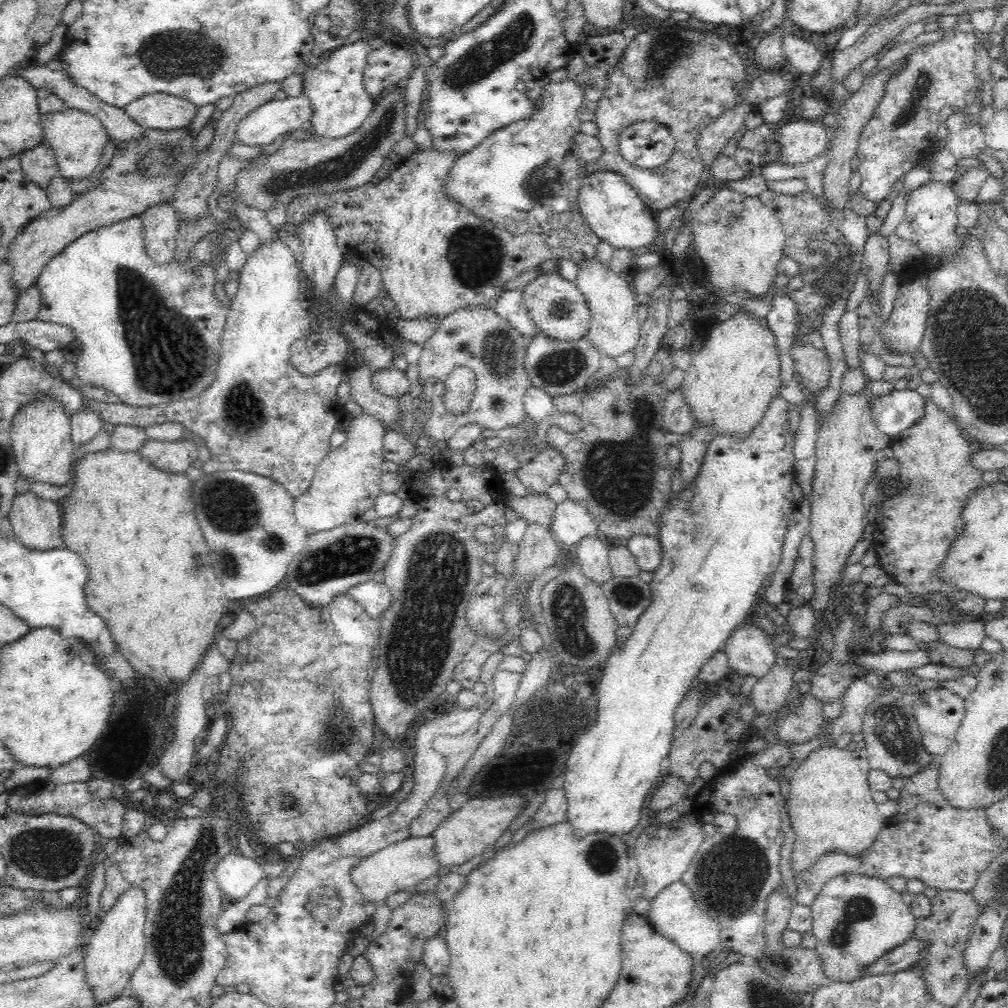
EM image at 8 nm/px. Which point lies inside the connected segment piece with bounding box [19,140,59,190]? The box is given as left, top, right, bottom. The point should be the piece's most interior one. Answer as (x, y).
(39, 163)

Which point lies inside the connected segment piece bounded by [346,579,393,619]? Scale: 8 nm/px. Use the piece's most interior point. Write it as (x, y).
(374, 596)

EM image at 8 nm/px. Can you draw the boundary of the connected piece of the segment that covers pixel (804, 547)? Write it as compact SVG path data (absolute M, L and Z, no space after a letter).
M809 534L802 537L796 568L792 572L789 588L802 595L806 602L816 594L816 589L814 589L814 544Z

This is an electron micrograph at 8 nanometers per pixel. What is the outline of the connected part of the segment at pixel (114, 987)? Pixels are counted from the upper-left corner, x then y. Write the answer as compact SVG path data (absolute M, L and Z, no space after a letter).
M130 886L124 890L110 910L103 911L97 924L93 924L84 951L85 977L88 986L92 987L94 998L100 1005L114 1000L122 994L122 989L130 982L132 973L145 955L145 910L147 897L145 890L139 886Z

